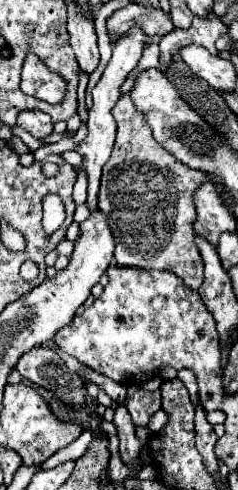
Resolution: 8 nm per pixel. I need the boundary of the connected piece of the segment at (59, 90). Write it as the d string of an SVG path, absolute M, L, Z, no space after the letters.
M28 55L22 67L22 91L46 103L60 103L64 99L66 83L60 75L52 73L36 55Z

